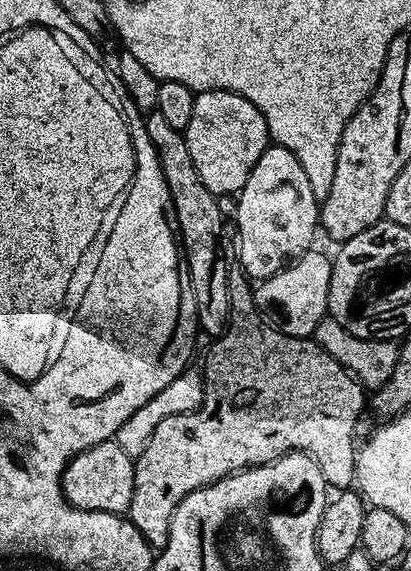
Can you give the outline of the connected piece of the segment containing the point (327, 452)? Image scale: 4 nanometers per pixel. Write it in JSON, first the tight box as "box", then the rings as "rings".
{"box":[128,268,368,550],"rings":[[[231,268],[228,279],[230,318],[225,331],[213,338],[202,365],[204,399],[194,413],[168,415],[156,423],[148,447],[134,462],[134,490],[128,519],[155,550],[166,546],[170,520],[184,495],[205,485],[216,483],[239,469],[250,469],[282,457],[285,453],[306,453],[320,467],[327,486],[346,491],[354,480],[354,428],[358,416],[368,405],[363,386],[347,369],[314,339],[289,337],[275,329],[258,311],[252,296],[252,285],[241,268]]]}

